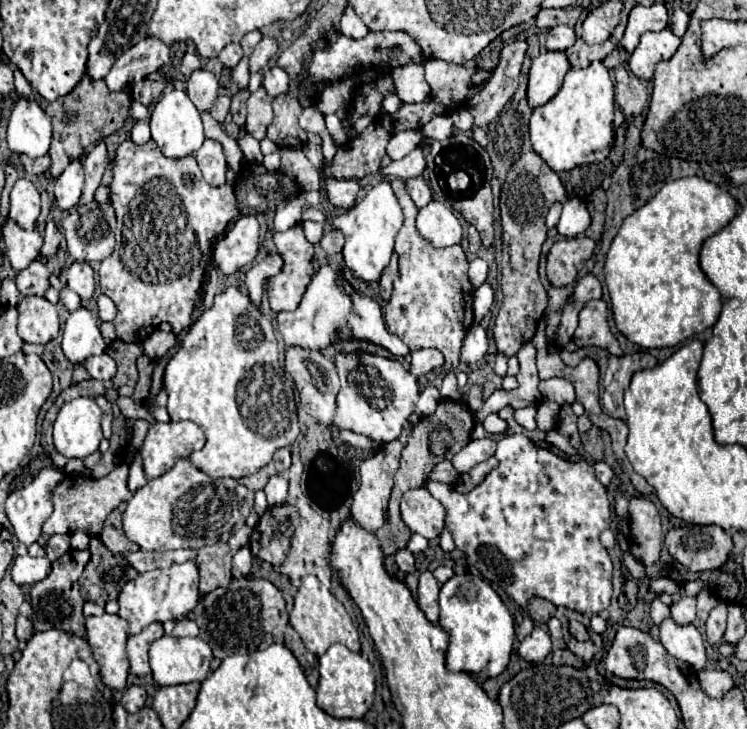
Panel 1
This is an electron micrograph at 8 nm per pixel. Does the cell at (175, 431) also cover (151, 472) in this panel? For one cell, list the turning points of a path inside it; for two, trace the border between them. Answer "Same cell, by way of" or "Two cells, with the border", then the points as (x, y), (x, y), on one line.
Same cell, by way of (164, 449)

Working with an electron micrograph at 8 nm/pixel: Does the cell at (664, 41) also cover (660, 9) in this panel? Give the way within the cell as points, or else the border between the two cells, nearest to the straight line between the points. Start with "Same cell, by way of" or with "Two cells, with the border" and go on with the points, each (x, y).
Two cells, with the border (630, 53), (634, 52), (637, 48), (642, 34), (649, 31), (661, 32), (669, 27)

